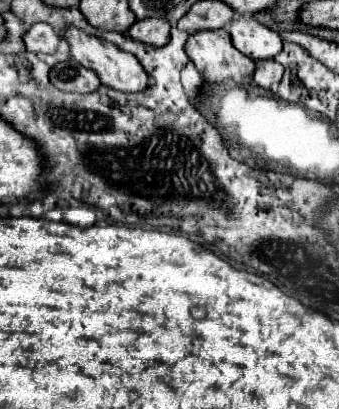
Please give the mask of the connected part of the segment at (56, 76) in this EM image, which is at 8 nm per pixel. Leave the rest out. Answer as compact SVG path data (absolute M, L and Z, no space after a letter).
M73 59L53 65L49 71L49 79L57 89L69 91L69 93L73 93L73 91L89 93L101 85L101 81L97 79L97 75L93 71L77 65Z

